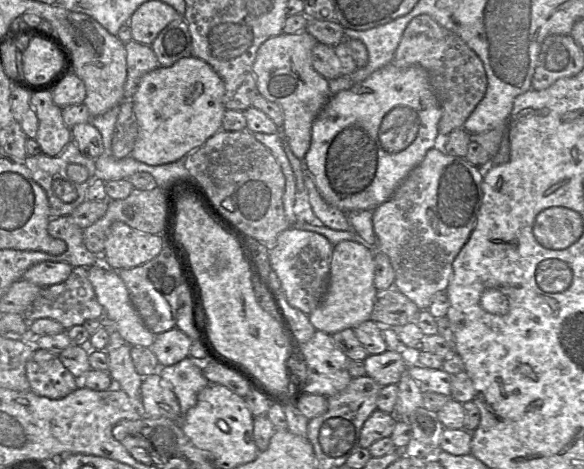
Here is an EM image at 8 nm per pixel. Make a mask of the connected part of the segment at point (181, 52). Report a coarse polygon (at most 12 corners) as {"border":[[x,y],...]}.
{"border":[[187,22],[165,26],[151,47],[162,67],[191,56]]}

